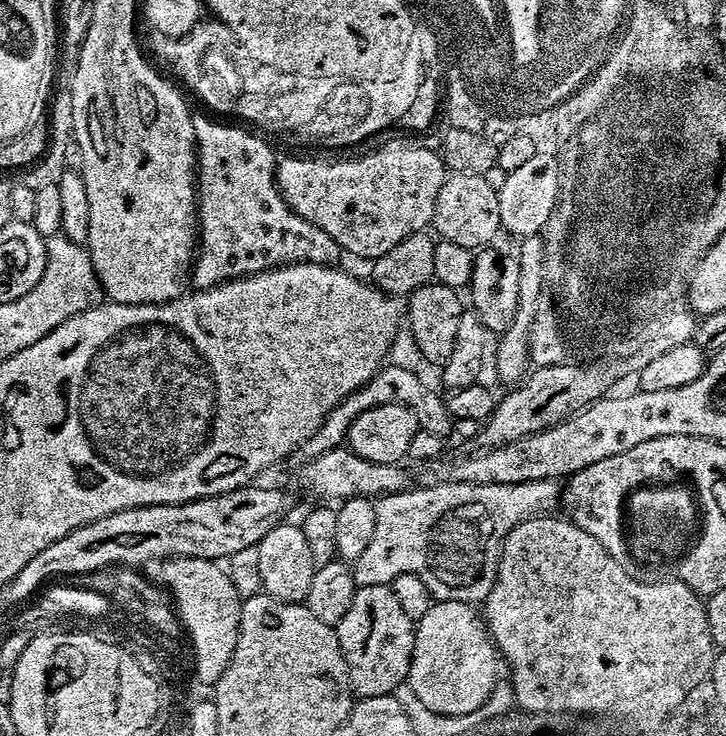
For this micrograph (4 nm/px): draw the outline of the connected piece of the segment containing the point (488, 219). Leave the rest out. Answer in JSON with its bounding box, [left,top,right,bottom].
[434,172,501,250]

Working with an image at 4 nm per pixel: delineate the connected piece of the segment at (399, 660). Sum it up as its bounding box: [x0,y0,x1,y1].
[336,585,417,698]

